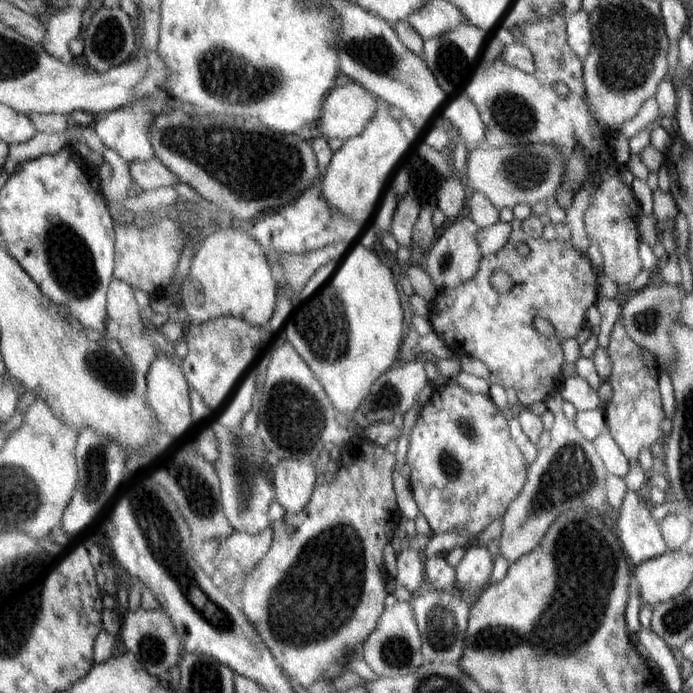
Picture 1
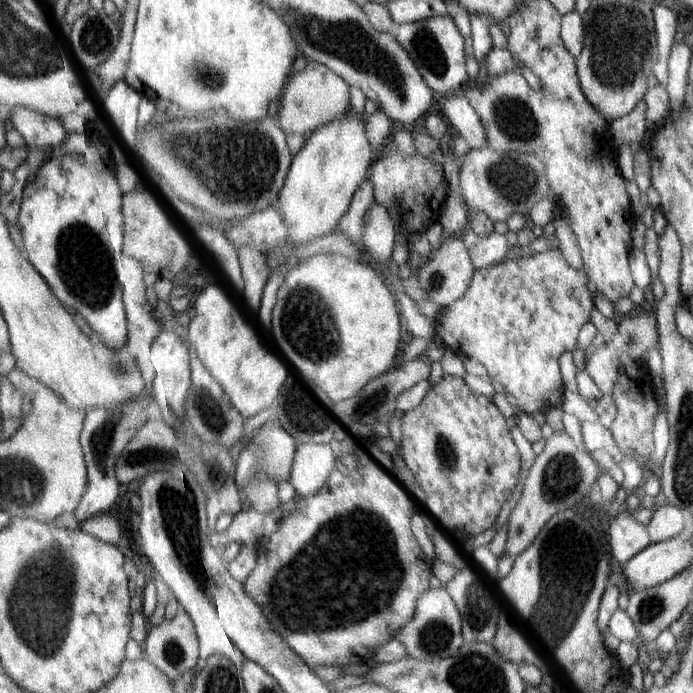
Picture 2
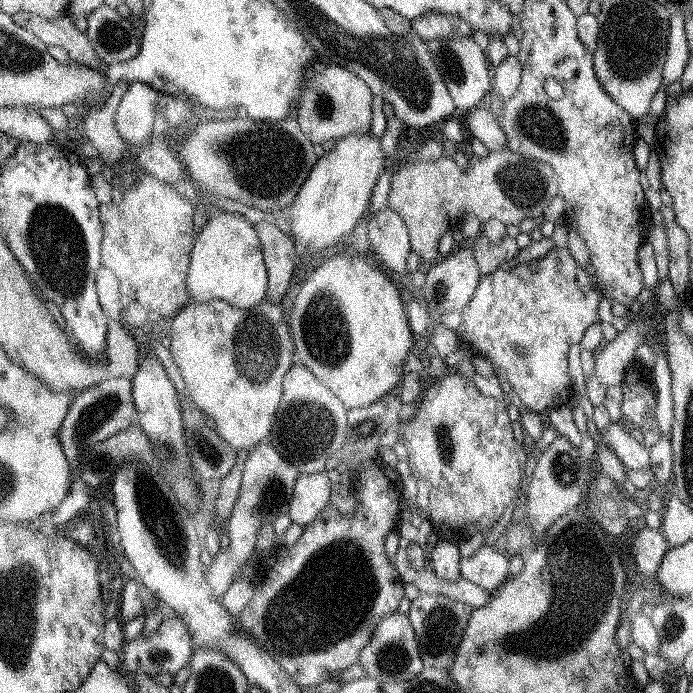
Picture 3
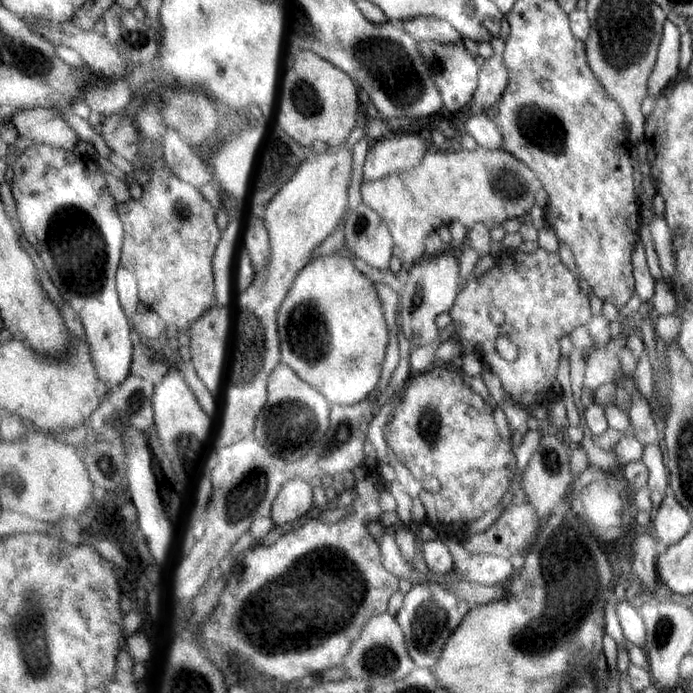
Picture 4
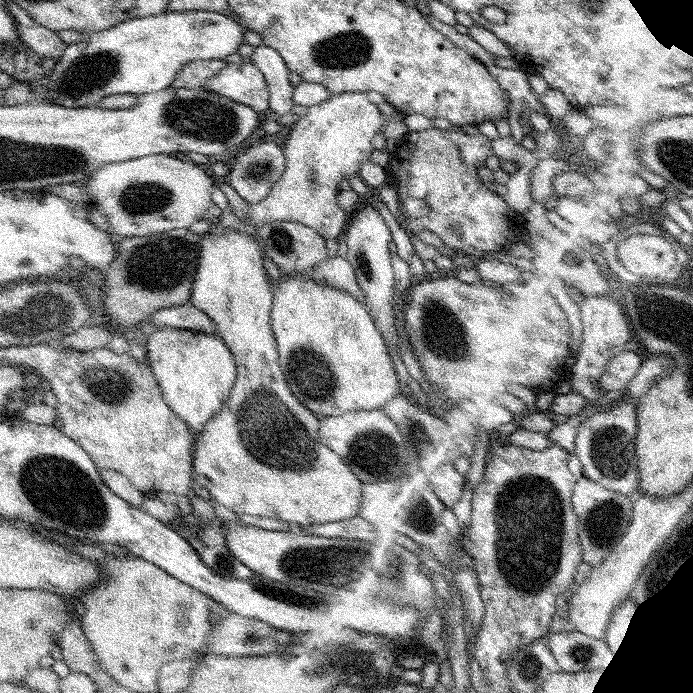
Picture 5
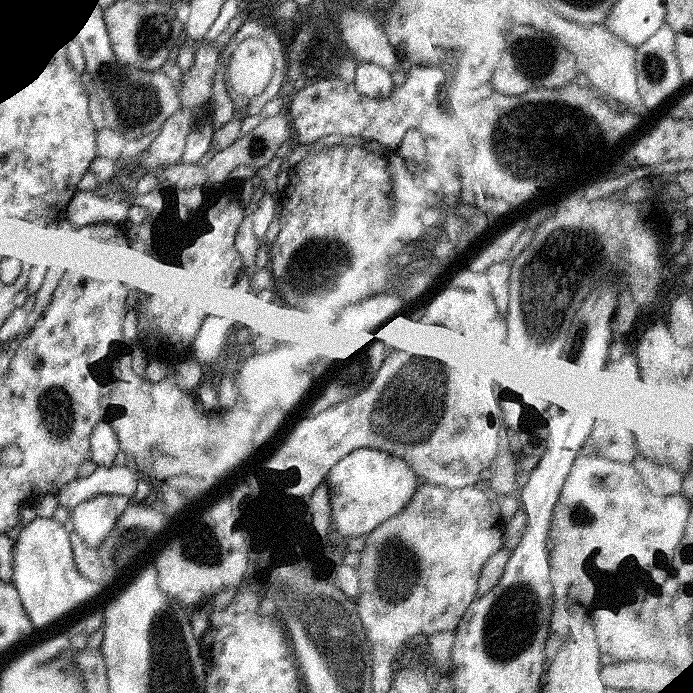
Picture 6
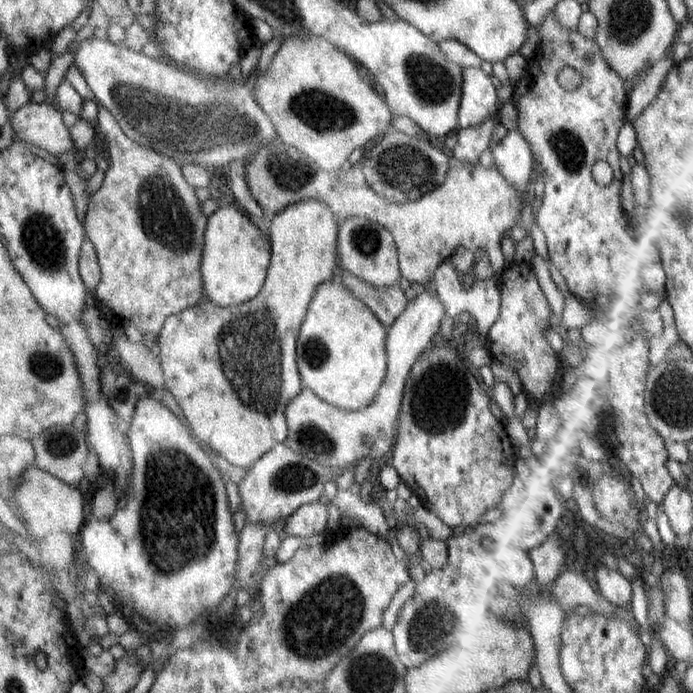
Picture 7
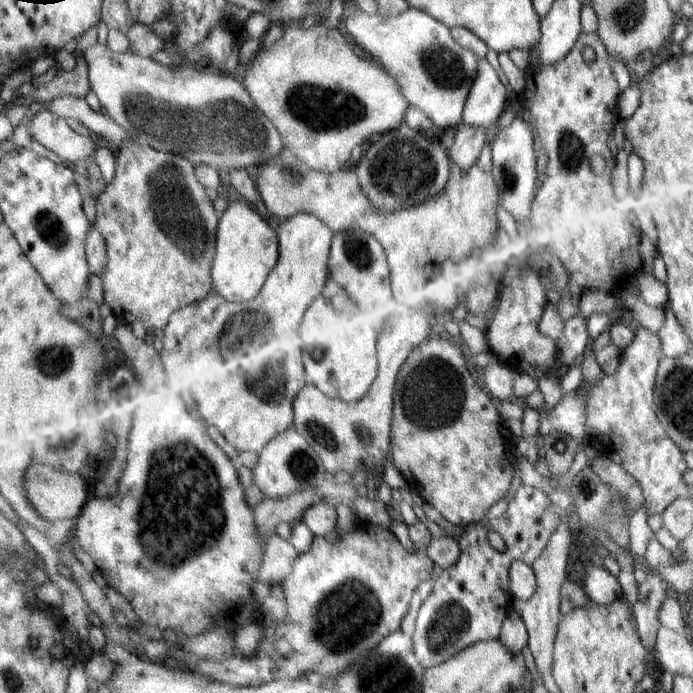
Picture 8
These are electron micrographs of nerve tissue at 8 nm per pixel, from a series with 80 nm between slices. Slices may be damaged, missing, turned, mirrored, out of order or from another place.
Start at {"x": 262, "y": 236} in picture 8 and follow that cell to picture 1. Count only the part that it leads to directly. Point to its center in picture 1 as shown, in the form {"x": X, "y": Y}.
{"x": 231, "y": 275}

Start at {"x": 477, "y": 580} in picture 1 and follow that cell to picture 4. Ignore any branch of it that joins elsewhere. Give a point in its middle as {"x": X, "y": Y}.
{"x": 493, "y": 570}

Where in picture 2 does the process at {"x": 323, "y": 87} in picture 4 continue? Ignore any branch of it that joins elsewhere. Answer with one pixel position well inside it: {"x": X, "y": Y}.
{"x": 316, "y": 96}

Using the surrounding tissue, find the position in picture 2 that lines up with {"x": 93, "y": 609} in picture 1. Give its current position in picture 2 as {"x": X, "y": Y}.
{"x": 126, "y": 612}

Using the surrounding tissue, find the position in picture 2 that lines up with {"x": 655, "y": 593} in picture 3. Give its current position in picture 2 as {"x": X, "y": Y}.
{"x": 632, "y": 582}

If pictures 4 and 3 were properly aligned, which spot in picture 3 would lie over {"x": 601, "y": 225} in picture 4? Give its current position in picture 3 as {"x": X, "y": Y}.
{"x": 608, "y": 226}

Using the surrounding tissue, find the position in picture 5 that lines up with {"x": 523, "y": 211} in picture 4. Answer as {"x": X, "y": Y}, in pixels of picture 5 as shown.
{"x": 379, "y": 119}

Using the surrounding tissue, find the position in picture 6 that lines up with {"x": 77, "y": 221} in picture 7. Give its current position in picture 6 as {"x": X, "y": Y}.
{"x": 469, "y": 625}

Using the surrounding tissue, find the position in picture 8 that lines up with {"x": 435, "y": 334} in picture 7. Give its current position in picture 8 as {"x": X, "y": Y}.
{"x": 430, "y": 339}

